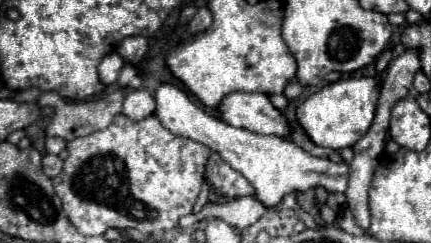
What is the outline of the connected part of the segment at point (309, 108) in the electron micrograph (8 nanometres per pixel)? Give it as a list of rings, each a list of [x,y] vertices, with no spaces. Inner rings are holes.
[[[347,77],[325,85],[297,107],[297,119],[307,135],[321,147],[343,149],[353,147],[371,127],[381,85],[375,77]]]

